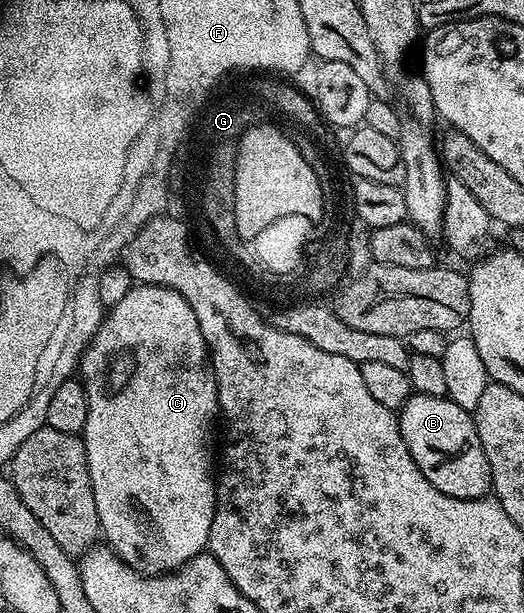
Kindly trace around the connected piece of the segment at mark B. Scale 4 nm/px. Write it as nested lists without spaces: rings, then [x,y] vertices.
[[[413,393],[407,397],[404,406],[398,411],[402,439],[418,463],[422,475],[446,495],[454,499],[478,499],[489,496],[492,476],[482,451],[482,439],[478,439],[476,418],[471,412],[447,397]]]

